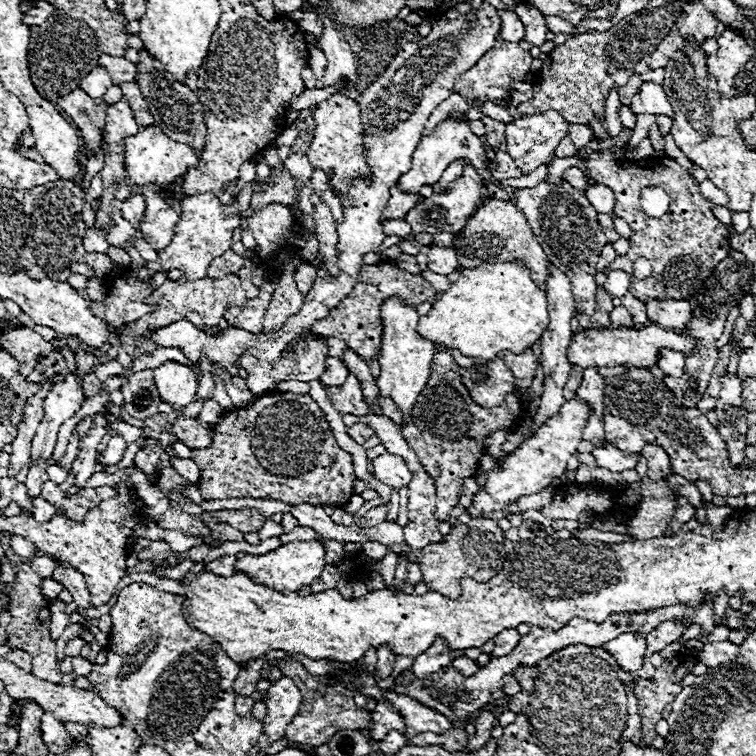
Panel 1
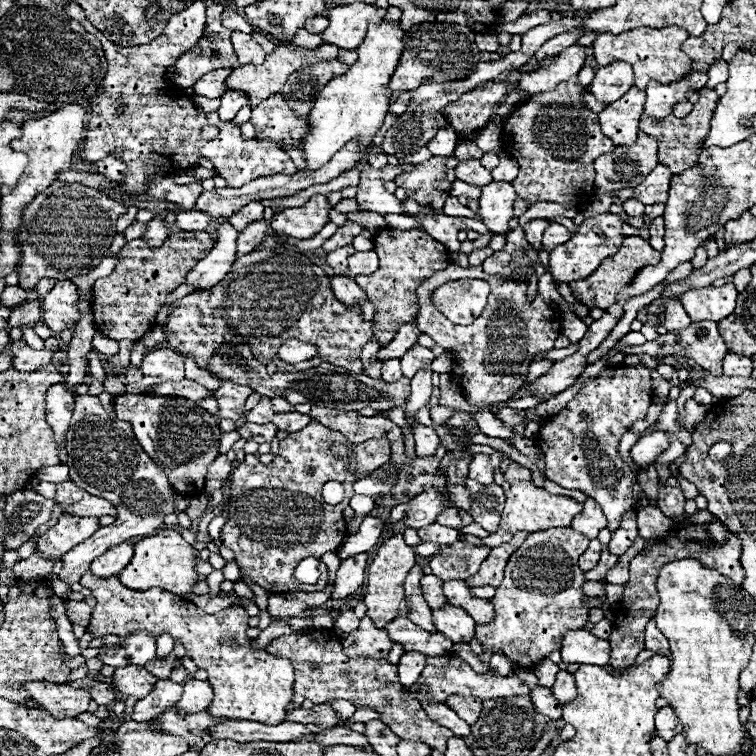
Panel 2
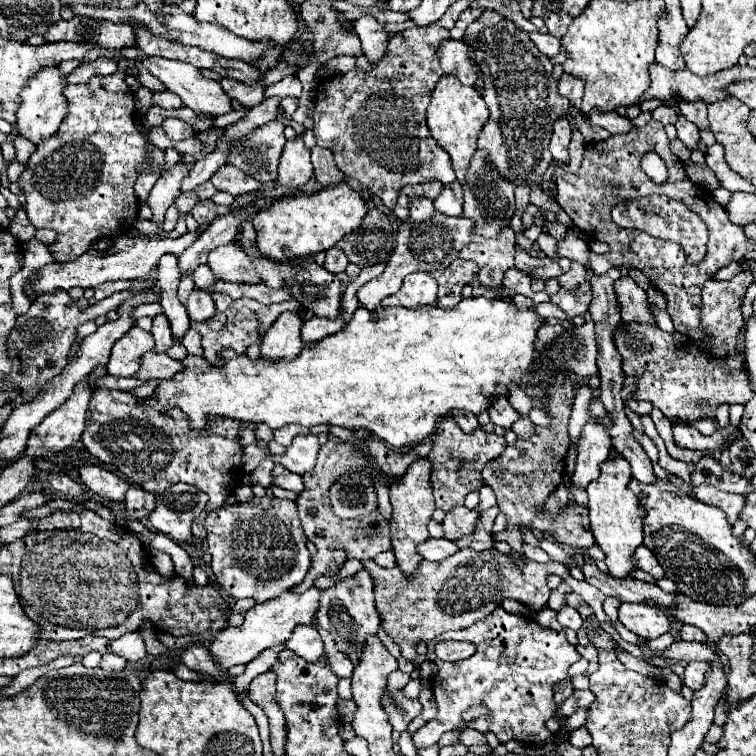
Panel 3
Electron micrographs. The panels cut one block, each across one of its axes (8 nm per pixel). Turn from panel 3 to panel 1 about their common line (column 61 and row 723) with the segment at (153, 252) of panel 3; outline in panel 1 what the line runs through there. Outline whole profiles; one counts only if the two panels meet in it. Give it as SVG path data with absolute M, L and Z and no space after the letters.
M280 678L268 688L268 714L262 720L264 730L258 740L258 748L266 748L272 742L284 738L286 726L294 720L302 704L302 692L296 688L296 684L290 678Z

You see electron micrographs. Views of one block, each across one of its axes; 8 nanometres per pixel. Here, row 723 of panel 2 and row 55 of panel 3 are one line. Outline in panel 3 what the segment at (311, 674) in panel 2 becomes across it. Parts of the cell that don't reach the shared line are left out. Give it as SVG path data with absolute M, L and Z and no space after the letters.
M432 24L432 26L416 26L416 28L410 28L410 30L402 30L402 32L398 32L398 34L392 36L386 54L384 54L378 62L370 62L370 66L364 68L364 70L362 70L362 68L354 68L354 70L350 70L350 72L346 72L346 74L338 74L338 76L334 76L334 78L330 78L330 80L322 80L322 82L318 82L316 92L314 92L314 128L312 128L312 130L314 130L314 136L316 136L316 140L318 140L318 146L320 146L320 148L330 148L332 154L334 154L336 166L338 166L346 176L356 178L358 182L366 184L366 186L370 188L370 192L376 194L378 198L382 198L384 206L388 206L390 210L396 206L398 192L400 192L400 188L406 186L406 184L422 184L422 182L440 180L444 186L450 186L450 184L456 180L454 170L452 170L452 164L450 164L448 152L444 152L444 150L436 144L436 140L434 140L432 134L430 134L430 128L426 126L426 108L428 108L430 98L432 98L432 88L434 88L436 82L444 76L444 72L440 72L440 64L438 64L438 60L436 60L436 44L440 44L440 40L444 40L444 36L450 38L450 32L444 30L444 28L438 28L436 24Z

